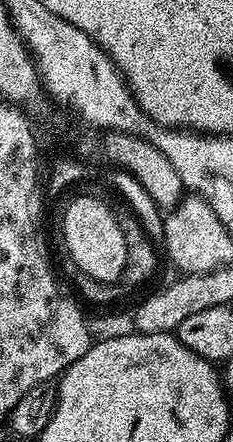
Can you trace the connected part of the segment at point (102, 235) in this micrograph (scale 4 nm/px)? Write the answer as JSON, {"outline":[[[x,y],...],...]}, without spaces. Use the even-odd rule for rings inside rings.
{"outline":[[[74,198],[65,203],[63,224],[60,227],[65,253],[88,276],[98,281],[117,283],[126,273],[124,232],[117,223],[113,209],[98,198]]]}

